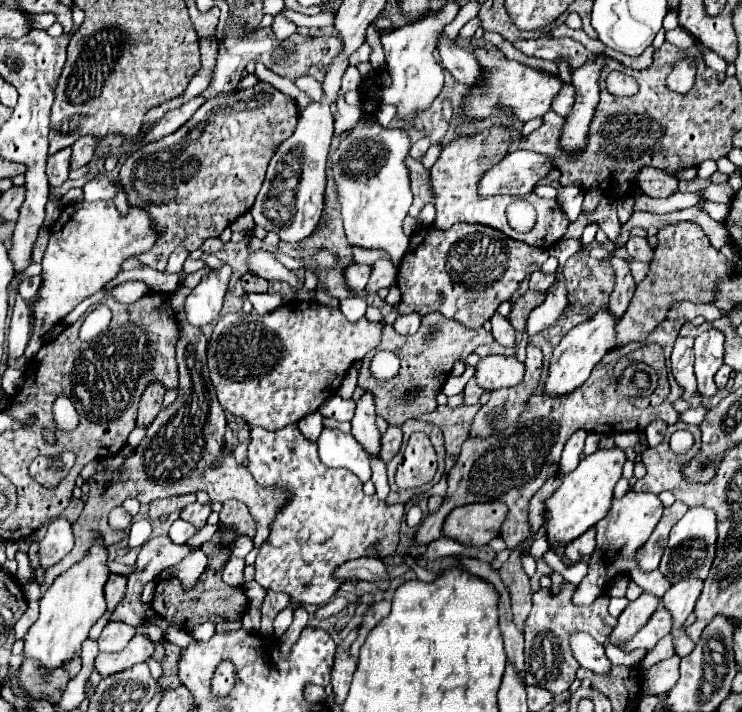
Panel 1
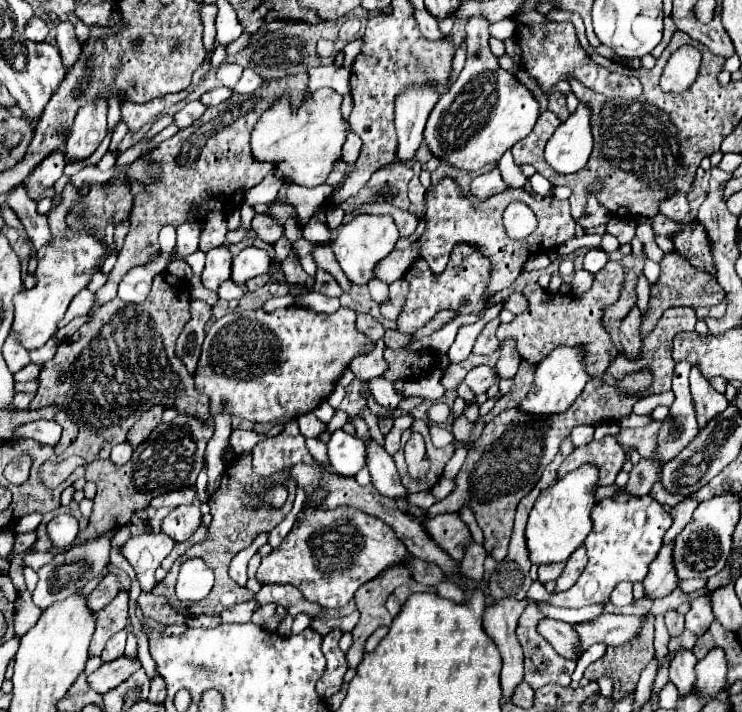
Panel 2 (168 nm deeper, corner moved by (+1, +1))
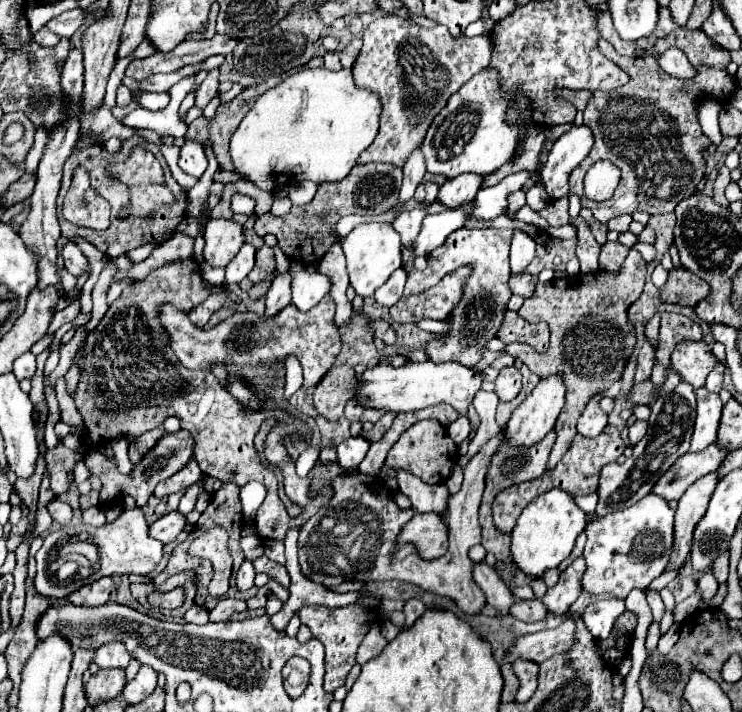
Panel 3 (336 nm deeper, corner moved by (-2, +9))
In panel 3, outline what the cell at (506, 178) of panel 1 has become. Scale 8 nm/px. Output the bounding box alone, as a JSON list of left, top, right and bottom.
[437,175,481,207]

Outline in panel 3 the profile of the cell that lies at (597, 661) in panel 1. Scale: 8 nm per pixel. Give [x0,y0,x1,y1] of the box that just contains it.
[509,599,547,623]

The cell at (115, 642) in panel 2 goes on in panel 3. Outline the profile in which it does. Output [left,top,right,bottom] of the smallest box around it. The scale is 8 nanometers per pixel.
[91,643,129,669]

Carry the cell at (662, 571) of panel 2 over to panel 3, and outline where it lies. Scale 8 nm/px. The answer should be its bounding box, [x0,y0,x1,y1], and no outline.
[669,473,717,569]

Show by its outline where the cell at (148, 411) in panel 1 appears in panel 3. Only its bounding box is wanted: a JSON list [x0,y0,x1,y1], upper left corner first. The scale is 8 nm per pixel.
[129,427,165,463]

